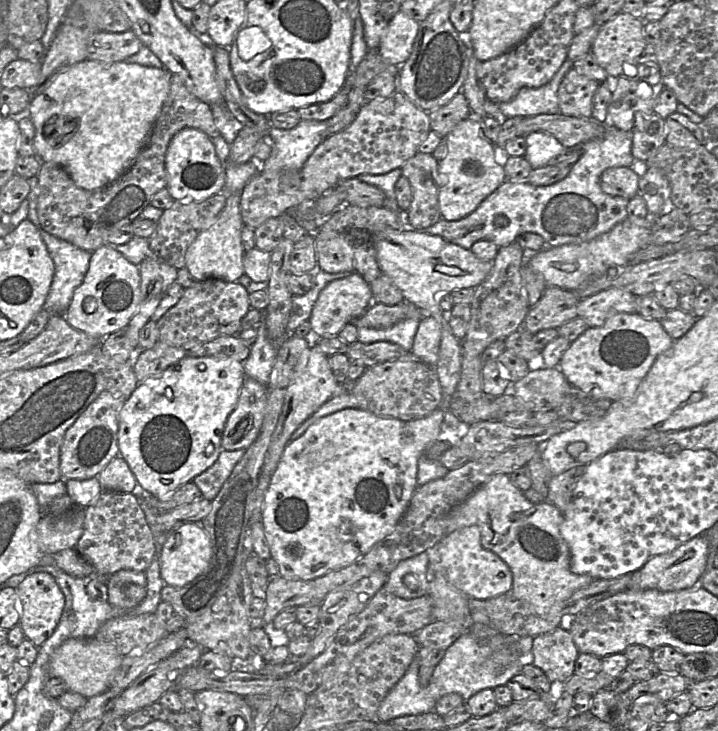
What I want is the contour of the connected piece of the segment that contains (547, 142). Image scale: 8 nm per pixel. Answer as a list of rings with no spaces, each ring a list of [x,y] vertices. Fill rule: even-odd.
[[[532,132],[525,136],[526,153],[524,158],[529,162],[532,169],[547,167],[550,161],[566,149],[554,136],[545,132]]]

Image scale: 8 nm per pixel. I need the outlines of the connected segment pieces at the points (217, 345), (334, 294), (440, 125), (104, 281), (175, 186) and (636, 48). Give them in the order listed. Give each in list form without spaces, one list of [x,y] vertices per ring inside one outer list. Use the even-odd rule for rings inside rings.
[[[238,335],[221,336],[188,351],[188,354],[193,357],[230,358],[243,363],[250,355],[250,348]]]
[[[353,272],[349,276],[330,282],[319,294],[312,309],[309,323],[311,330],[320,338],[338,336],[341,329],[358,318],[373,302],[370,285],[363,277]]]
[[[462,92],[458,93],[442,107],[429,112],[431,130],[443,139],[458,123],[469,117],[472,117],[472,112],[468,100]]]
[[[105,244],[91,252],[88,270],[83,282],[74,290],[64,316],[74,329],[103,340],[128,325],[139,302],[140,272],[138,266],[128,261],[113,247]],[[86,297],[91,297],[96,301],[96,310],[91,314],[85,313],[83,310],[83,302]]]
[[[184,128],[171,139],[166,156],[167,189],[174,201],[201,202],[223,191],[226,170],[219,160],[212,139],[195,128]]]
[[[620,12],[601,26],[591,53],[609,77],[636,75],[634,66],[645,48],[644,24],[643,20]]]

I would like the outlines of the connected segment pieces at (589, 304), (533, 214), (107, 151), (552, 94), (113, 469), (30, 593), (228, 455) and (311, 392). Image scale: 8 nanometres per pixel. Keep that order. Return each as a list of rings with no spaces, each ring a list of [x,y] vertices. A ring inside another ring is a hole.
[[[608,288],[577,304],[577,316],[589,327],[600,327],[607,319],[618,313],[637,313],[638,297],[619,289]]]
[[[606,126],[602,138],[577,146],[581,146],[582,154],[561,181],[549,186],[533,186],[527,181],[506,180],[466,217],[457,221],[441,218],[434,225],[417,231],[440,236],[464,249],[471,249],[477,241],[491,241],[500,248],[514,243],[520,234],[526,232],[541,236],[546,247],[589,242],[609,232],[628,218],[630,199],[604,193],[600,176],[607,169],[630,168],[634,164],[632,132]]]
[[[84,60],[55,77],[40,94],[32,95],[27,115],[35,127],[35,156],[41,162],[62,167],[76,186],[85,190],[102,188],[123,176],[148,144],[153,127],[166,101],[172,74],[166,68],[148,67],[126,61],[102,63]]]
[[[566,59],[553,78],[541,87],[521,88],[512,100],[499,104],[502,113],[507,118],[559,113],[558,90],[573,63]]]
[[[120,455],[113,458],[97,477],[103,491],[137,494],[135,476]]]
[[[32,572],[17,587],[21,627],[26,639],[40,647],[56,629],[65,605],[65,596],[55,578],[47,572]]]
[[[244,449],[235,451],[223,450],[210,468],[193,479],[203,498],[209,501],[215,499],[224,483],[230,477],[234,467],[244,456],[245,451]]]
[[[317,343],[311,345],[309,349],[302,353],[298,365],[296,366],[295,376],[286,389],[281,414],[271,436],[261,469],[262,474],[274,473],[295,430],[298,429],[321,405],[339,391],[340,384],[336,382],[333,376],[328,358],[329,357],[321,351]]]

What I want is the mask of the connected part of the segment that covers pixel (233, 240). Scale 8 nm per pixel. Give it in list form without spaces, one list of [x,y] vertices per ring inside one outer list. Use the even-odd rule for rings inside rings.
[[[241,192],[230,194],[226,205],[216,222],[202,232],[190,245],[185,257],[185,267],[196,281],[210,278],[226,282],[236,282],[244,274],[244,250],[241,241],[241,231],[244,227],[240,214]]]

